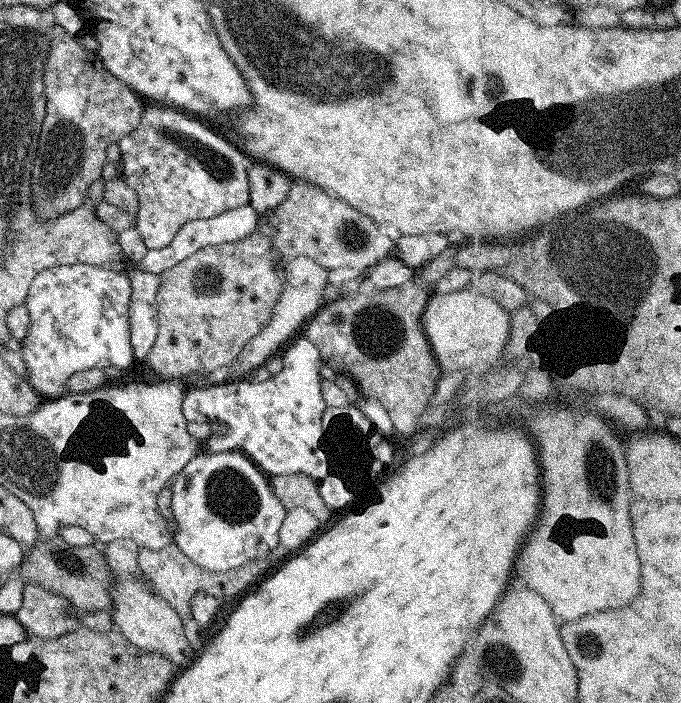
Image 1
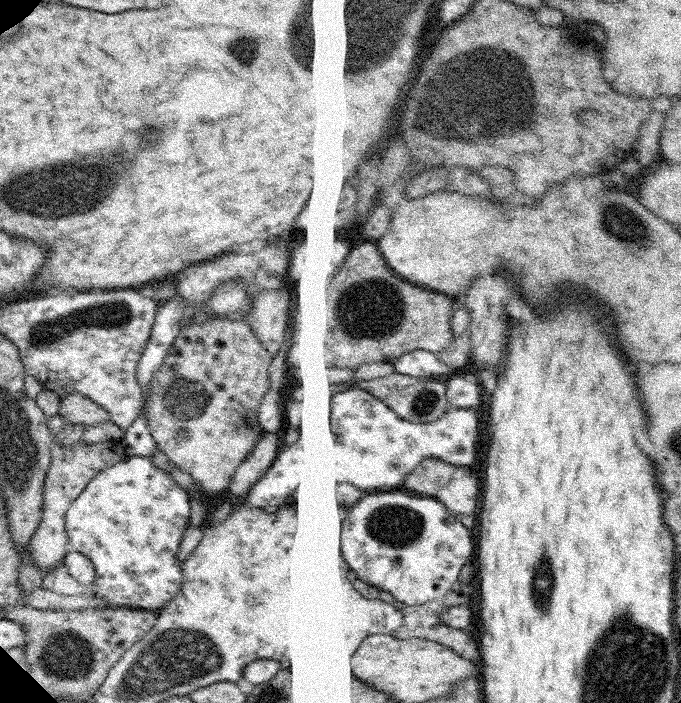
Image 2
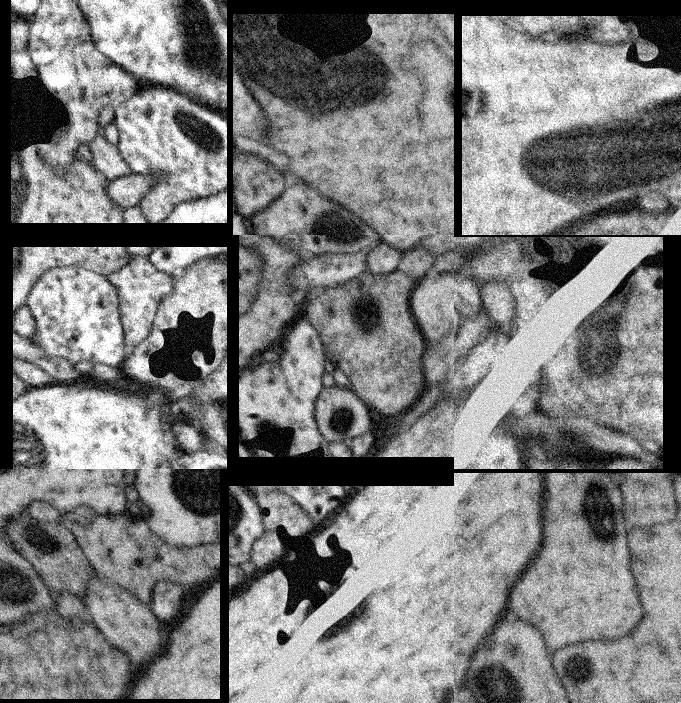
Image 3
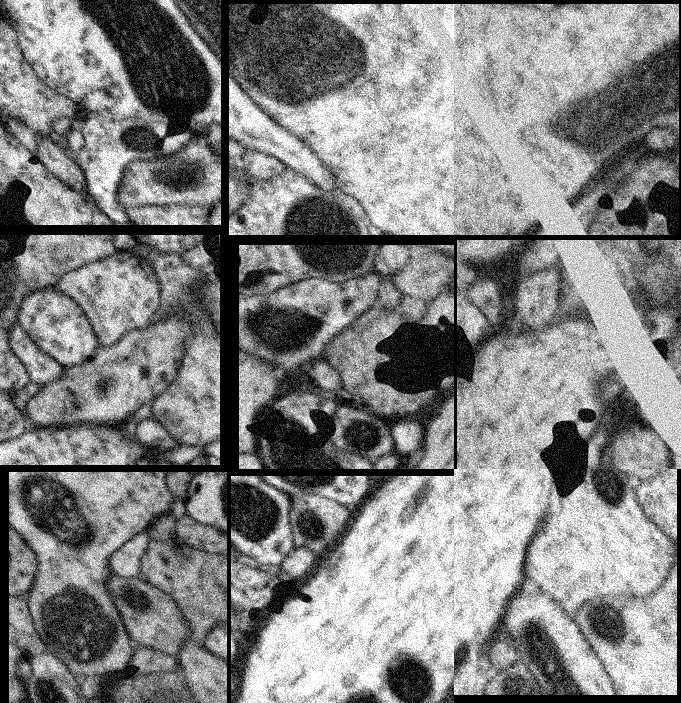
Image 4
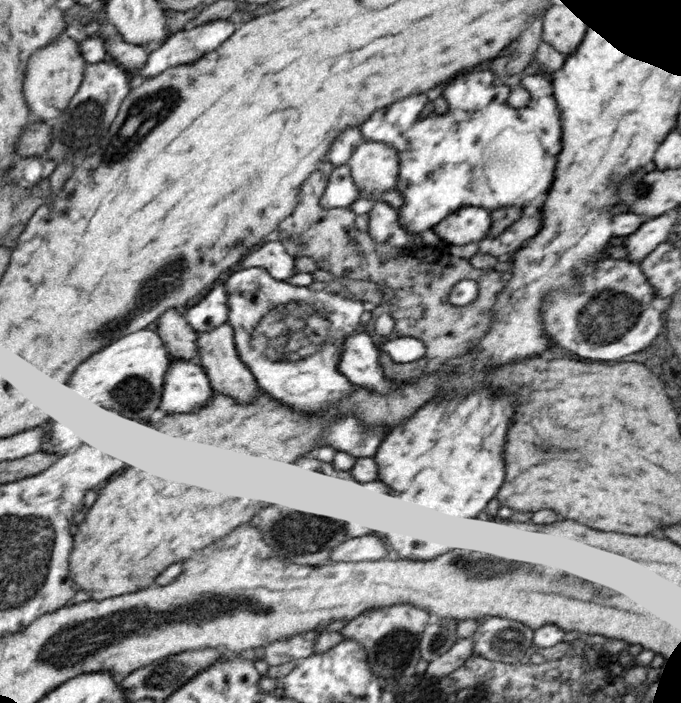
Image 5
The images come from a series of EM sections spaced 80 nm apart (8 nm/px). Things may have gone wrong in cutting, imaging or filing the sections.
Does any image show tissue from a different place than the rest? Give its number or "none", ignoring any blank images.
5

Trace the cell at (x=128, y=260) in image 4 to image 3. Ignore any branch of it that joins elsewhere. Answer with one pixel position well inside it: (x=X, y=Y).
(x=141, y=286)

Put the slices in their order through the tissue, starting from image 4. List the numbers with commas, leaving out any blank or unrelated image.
4, 3, 1, 2

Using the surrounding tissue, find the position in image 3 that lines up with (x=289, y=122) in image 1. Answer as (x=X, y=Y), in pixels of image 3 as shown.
(x=276, y=123)

